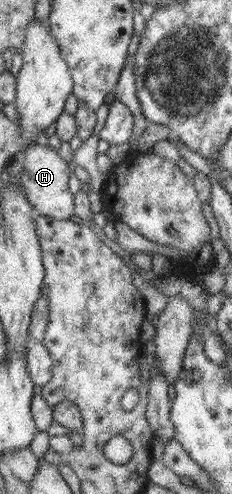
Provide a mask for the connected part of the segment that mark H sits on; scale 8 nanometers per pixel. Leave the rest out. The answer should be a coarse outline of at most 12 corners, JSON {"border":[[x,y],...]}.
{"border":[[48,144],[24,153],[21,192],[35,213],[75,216],[72,165]]}

